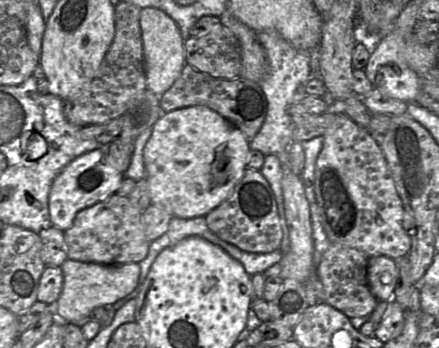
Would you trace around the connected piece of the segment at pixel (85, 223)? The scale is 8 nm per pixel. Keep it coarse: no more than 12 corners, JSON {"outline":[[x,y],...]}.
{"outline":[[119,194],[81,210],[64,231],[69,259],[139,263],[142,212]]}

